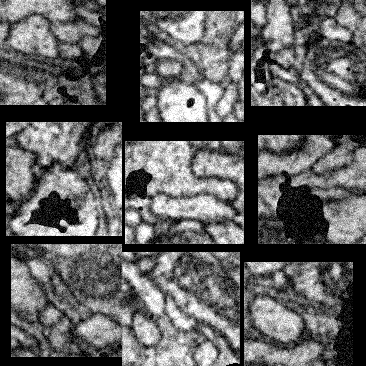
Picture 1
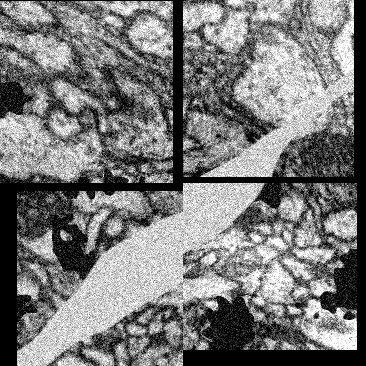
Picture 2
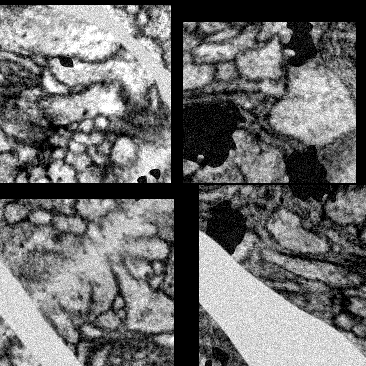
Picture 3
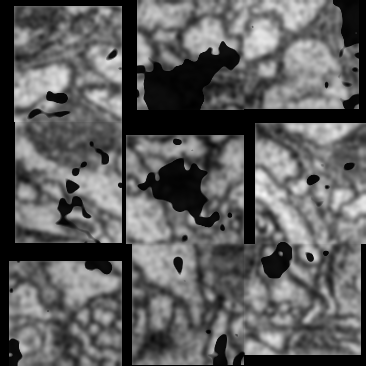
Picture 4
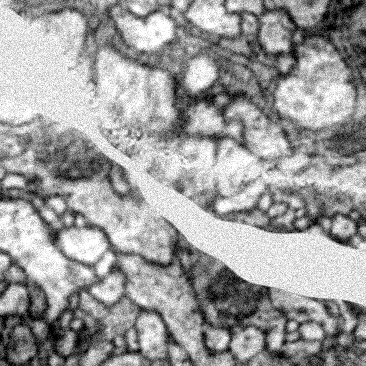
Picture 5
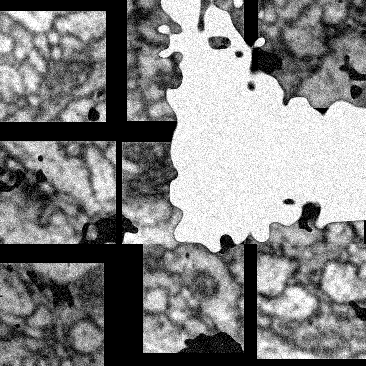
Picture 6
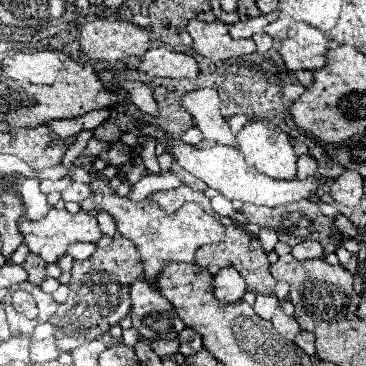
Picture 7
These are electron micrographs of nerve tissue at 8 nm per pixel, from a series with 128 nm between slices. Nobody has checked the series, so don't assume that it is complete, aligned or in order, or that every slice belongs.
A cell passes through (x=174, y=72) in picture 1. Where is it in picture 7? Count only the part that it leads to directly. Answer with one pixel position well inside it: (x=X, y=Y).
(x=9, y=274)

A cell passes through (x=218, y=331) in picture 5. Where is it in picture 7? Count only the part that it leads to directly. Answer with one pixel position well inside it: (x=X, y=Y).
(x=229, y=287)

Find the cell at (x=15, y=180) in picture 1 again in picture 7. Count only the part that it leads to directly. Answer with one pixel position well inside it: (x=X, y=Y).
(x=307, y=48)

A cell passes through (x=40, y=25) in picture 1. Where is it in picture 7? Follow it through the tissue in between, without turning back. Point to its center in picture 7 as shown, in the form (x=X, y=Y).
(x=210, y=38)

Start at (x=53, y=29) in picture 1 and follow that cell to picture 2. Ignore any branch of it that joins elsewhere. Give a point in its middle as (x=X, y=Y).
(x=187, y=16)

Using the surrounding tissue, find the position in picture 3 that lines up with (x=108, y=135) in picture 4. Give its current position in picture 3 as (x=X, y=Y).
(x=312, y=299)

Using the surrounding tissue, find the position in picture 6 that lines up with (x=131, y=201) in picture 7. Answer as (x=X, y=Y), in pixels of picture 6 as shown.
(x=2, y=219)

